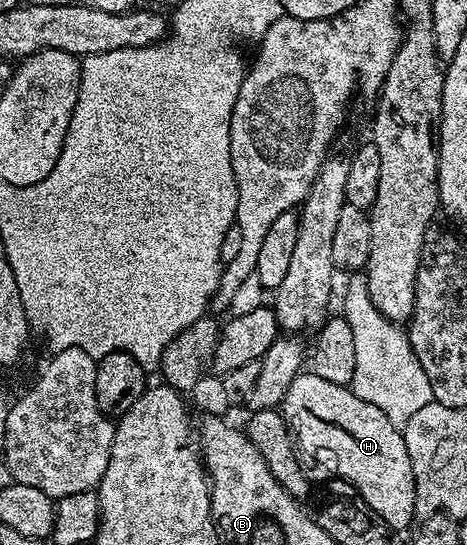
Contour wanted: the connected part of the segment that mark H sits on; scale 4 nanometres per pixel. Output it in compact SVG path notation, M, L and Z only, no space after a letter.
M300 373L295 377L292 385L288 385L280 410L292 428L292 443L303 472L314 470L318 479L338 474L358 490L359 497L363 499L361 502L391 529L402 529L398 527L415 522L414 474L399 424L376 409L376 405L356 397L349 386L332 385L332 381L324 381L324 377L316 377L313 373Z

